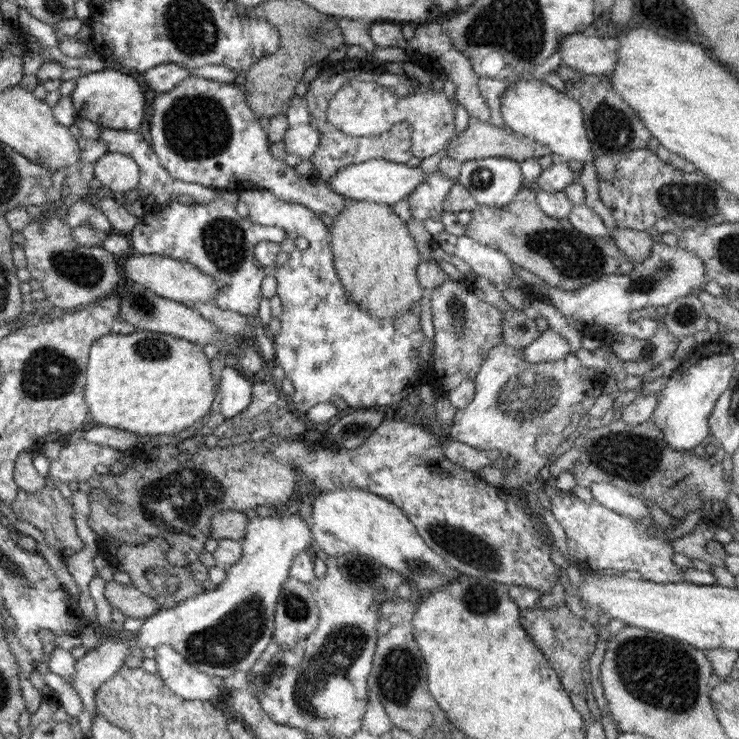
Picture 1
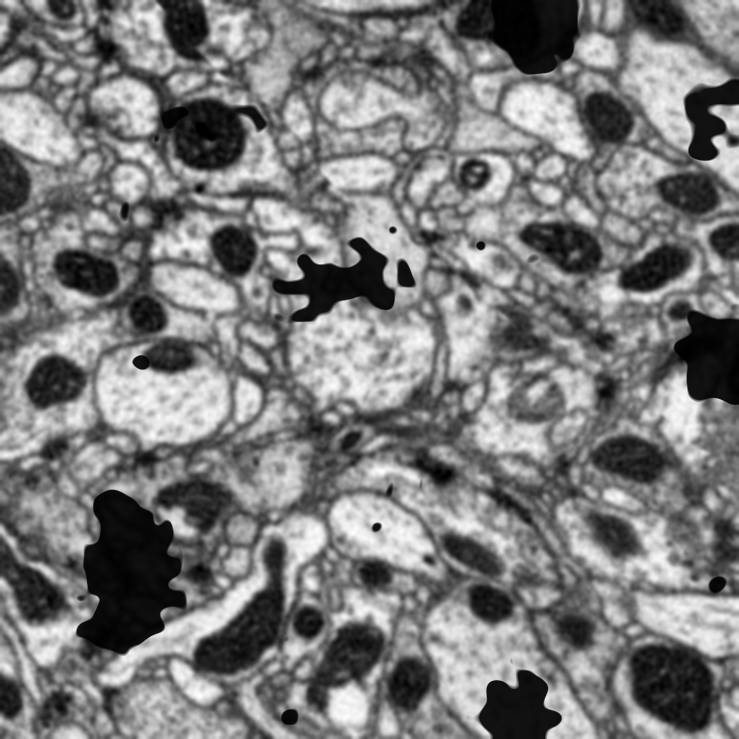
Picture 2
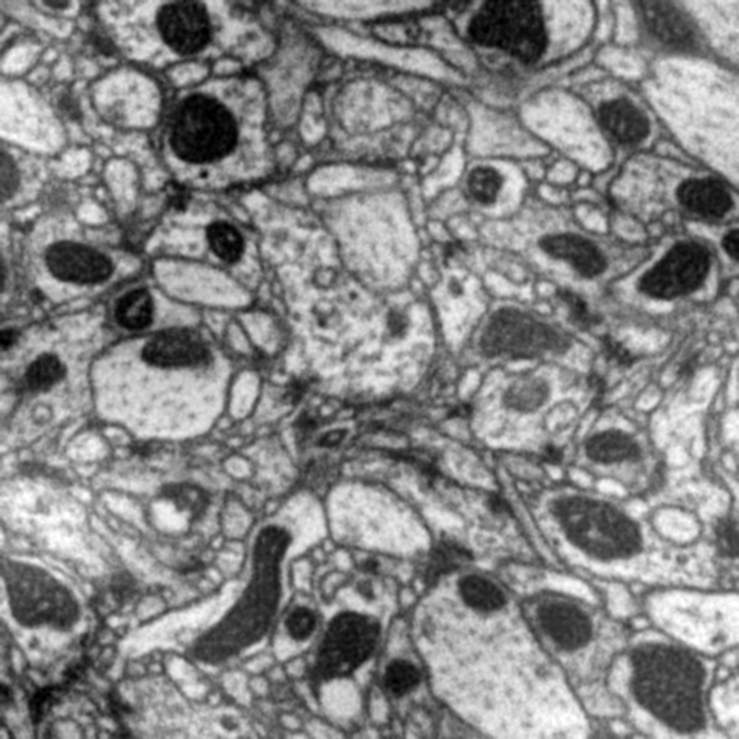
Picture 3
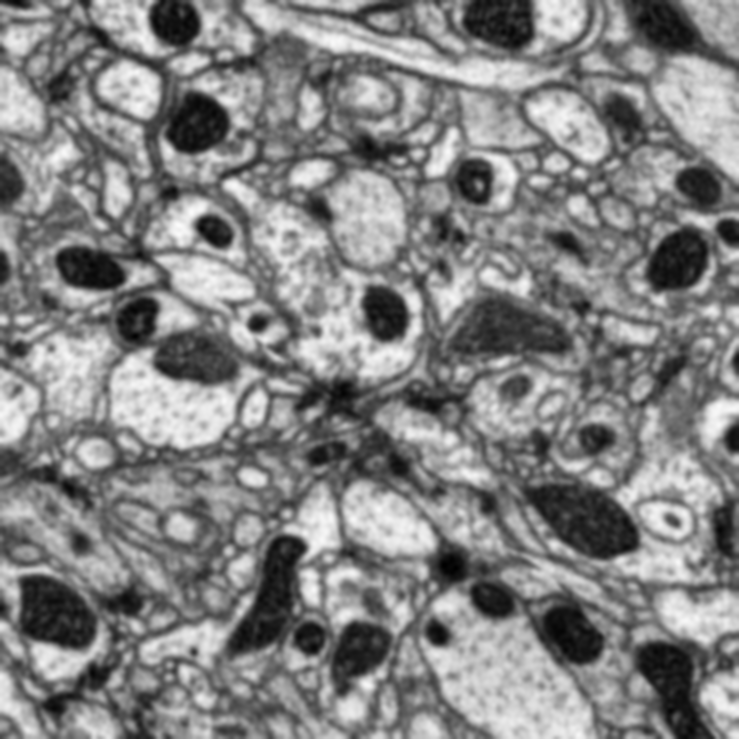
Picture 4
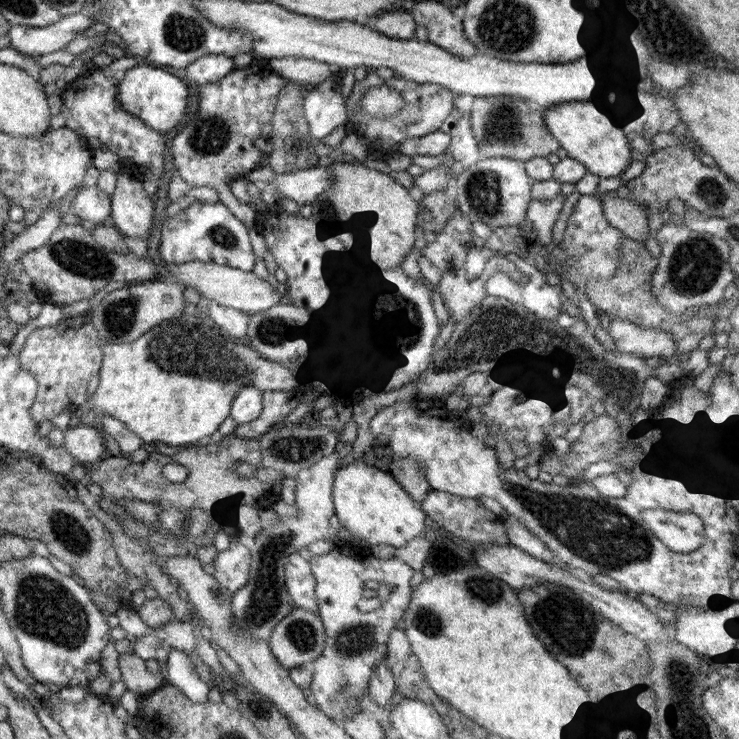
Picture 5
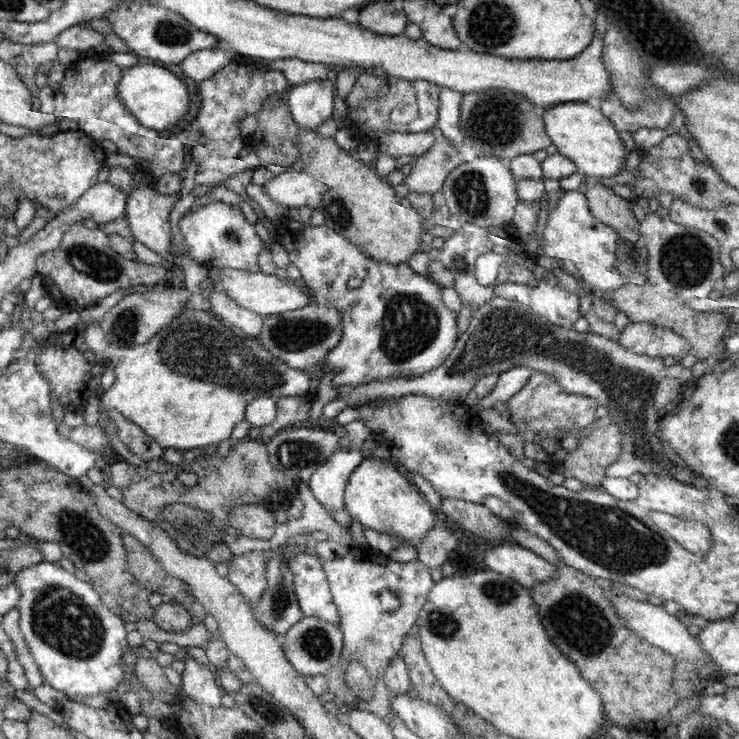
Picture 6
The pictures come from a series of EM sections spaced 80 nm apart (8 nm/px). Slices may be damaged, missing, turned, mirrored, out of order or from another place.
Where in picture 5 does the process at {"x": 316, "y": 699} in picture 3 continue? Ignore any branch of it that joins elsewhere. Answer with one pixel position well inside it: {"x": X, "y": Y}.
{"x": 360, "y": 599}

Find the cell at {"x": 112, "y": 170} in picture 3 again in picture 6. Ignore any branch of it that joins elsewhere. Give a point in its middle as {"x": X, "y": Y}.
{"x": 149, "y": 214}

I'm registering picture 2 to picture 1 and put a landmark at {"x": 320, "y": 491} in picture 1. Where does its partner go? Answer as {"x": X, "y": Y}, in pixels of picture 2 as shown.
{"x": 328, "y": 498}

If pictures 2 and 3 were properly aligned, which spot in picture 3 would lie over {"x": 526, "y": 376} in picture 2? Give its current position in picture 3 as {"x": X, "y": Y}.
{"x": 518, "y": 369}

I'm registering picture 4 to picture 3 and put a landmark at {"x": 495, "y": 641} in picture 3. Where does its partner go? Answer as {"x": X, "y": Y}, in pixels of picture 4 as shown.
{"x": 505, "y": 649}

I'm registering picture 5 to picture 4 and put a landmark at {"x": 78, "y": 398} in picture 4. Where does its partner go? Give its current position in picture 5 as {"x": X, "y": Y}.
{"x": 68, "y": 390}

